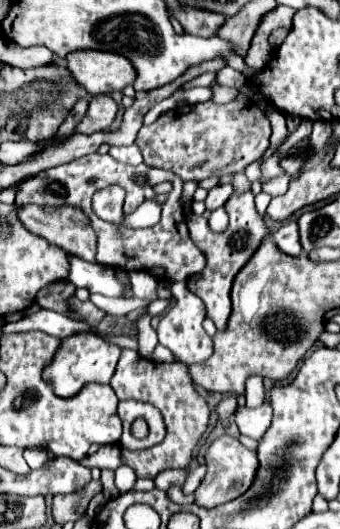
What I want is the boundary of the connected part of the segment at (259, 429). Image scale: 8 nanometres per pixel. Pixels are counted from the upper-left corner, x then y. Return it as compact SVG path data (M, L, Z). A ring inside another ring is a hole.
M261 404L259 408L239 406L239 410L235 412L235 422L241 434L259 441L271 424L271 416L273 412L269 404ZM239 412L241 416L237 416Z

